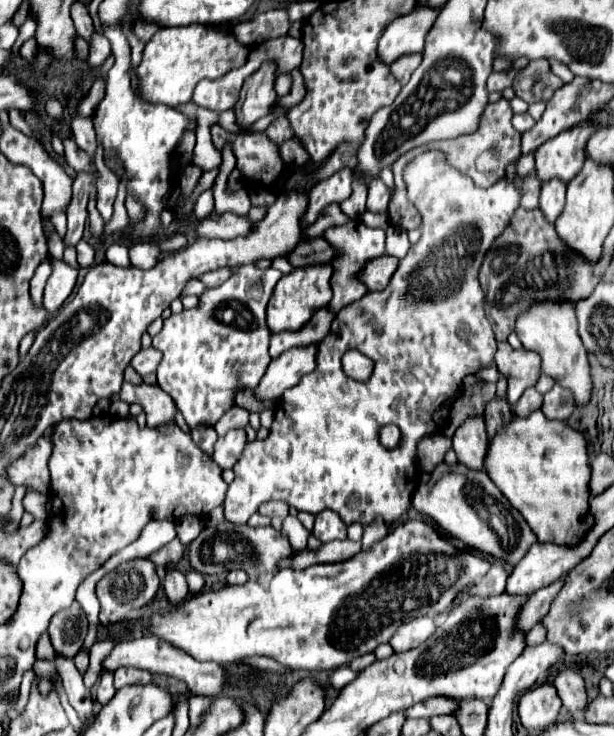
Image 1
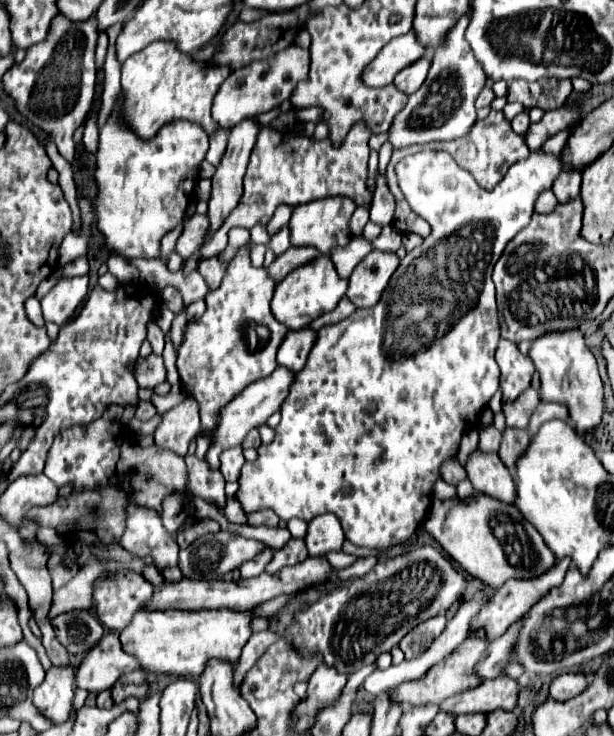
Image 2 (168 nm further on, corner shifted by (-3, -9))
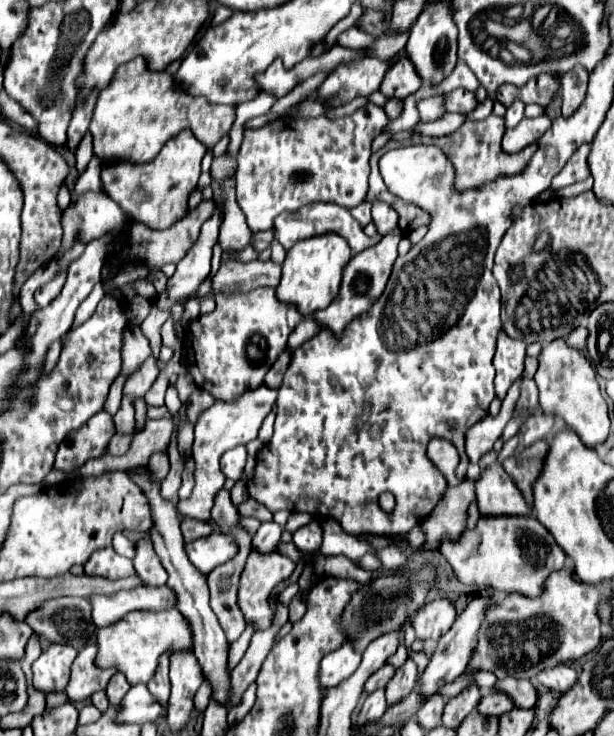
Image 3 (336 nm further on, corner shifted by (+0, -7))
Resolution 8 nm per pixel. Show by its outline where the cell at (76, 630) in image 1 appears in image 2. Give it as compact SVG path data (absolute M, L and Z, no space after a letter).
M62 613L52 619L52 627L56 631L58 641L66 647L66 651L78 659L86 655L102 637L104 627L90 613Z

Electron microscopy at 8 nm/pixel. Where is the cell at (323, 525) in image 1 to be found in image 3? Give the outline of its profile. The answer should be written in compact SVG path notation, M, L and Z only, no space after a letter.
M313 521L313 523L301 527L301 529L297 529L293 533L293 543L297 545L299 551L313 553L313 551L317 551L321 547L321 533L323 533L321 525L317 521Z

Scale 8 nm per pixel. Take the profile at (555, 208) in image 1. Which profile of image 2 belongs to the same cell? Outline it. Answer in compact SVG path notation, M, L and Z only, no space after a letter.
M564 171L556 177L552 191L558 203L568 203L580 195L580 175L582 171Z

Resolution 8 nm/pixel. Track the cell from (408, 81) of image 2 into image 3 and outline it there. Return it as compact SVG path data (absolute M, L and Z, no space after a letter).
M401 55L391 69L385 73L385 79L381 83L381 93L387 97L405 99L407 95L413 95L421 87L421 77L415 71L415 65L409 61L407 55Z

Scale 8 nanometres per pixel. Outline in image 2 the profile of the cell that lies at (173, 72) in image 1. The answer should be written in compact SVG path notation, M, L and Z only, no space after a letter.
M172 41L150 43L148 47L130 55L122 63L126 123L144 139L150 139L164 123L174 119L200 123L208 131L208 135L212 135L212 131L218 129L210 117L212 99L230 73L232 73L230 65L194 61L192 55L182 53Z

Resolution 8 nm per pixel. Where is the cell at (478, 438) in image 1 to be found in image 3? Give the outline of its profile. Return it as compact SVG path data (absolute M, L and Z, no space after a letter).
M497 463L481 473L481 479L475 483L475 491L477 505L483 517L531 515L531 509L521 497L521 491L513 485L513 479Z

